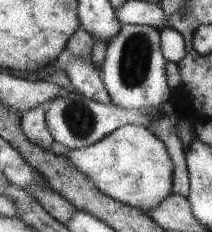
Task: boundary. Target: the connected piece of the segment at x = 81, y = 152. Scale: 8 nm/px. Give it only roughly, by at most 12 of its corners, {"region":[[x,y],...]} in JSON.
{"region":[[122,125],[64,155],[99,191],[143,210],[173,193],[166,144]]}

